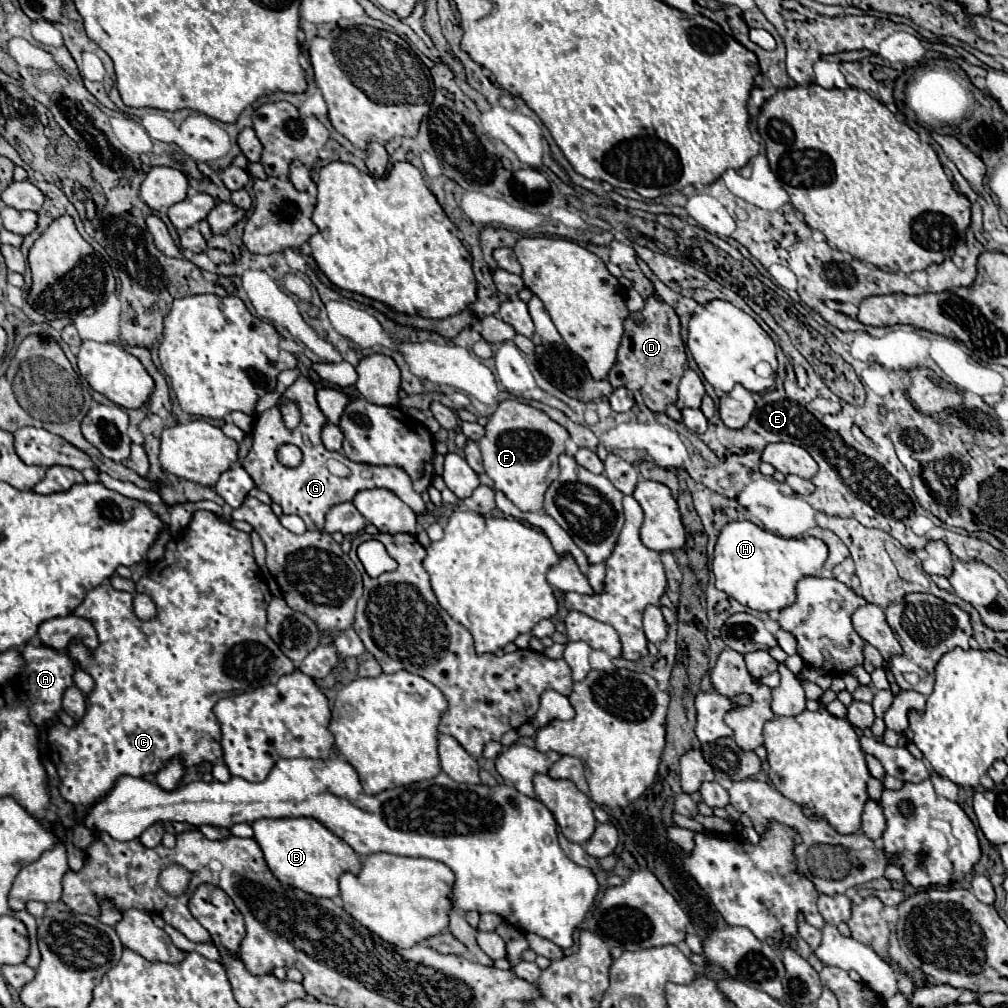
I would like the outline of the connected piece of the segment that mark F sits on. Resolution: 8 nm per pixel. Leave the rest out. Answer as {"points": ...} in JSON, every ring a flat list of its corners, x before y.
{"points":[[506,399,488,419,486,435,478,447,482,451,484,469,494,481,494,489,502,491,520,511,540,511,546,489,560,473,558,457,564,453,568,437,568,431,546,413,516,399]]}

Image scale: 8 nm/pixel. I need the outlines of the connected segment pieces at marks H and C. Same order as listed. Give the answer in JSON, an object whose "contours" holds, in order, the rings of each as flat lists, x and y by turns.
{"contours":[[[730,521,722,527,714,547,712,573,716,589,756,611,780,611,796,601,794,587,802,577,820,577,828,549,822,539,784,539,750,521]],[[196,511,190,525,186,527,184,533,180,533,178,537,172,537,166,545,166,553,162,559,150,563,148,567,148,573,136,583,136,591,138,593,146,593,152,597,152,601,156,603,156,609,158,609,158,615,156,619,152,621,140,621,134,611,132,611,132,599,134,595,132,593,126,593,126,591,116,591,110,581,104,581,102,585,90,589,84,597,84,601,72,611,76,617,84,617,92,623,92,627,96,629,98,633,98,647,96,649,88,649,82,639,74,637,70,643,68,643,68,653,72,657,72,661,82,669,86,671,92,679,94,679,94,689,86,695,86,715,74,725,74,727,66,727,62,723,56,723,50,731,48,731,48,745,50,745,50,759,58,771,58,777,60,777,60,795,70,801,72,805,84,805,84,807,90,807,98,801,102,801,110,789,114,787,116,779,122,777,122,775,132,775,132,777,144,777,148,773,156,773,164,761,170,761,172,757,180,757,184,761,186,767,192,767,192,765,198,765,198,763,204,763,204,761,218,761,222,757,222,747,220,747,220,739,222,739,222,733,220,733,220,723,212,711,212,707,220,701,218,695,232,695,232,693,246,693,246,691,252,691,252,689,258,689,262,685,270,685,270,683,276,683,280,677,284,675,290,675,292,671,296,671,296,665,280,651,280,647,268,637,266,633,266,607,268,607,268,601,272,599,270,595,270,589,266,585,266,581,262,579,262,573,254,561,254,553,252,553,252,543,250,543,250,535,244,533,244,531,238,531,234,529,232,525,228,523,222,523,218,521,218,517,212,513,212,511]]]}

